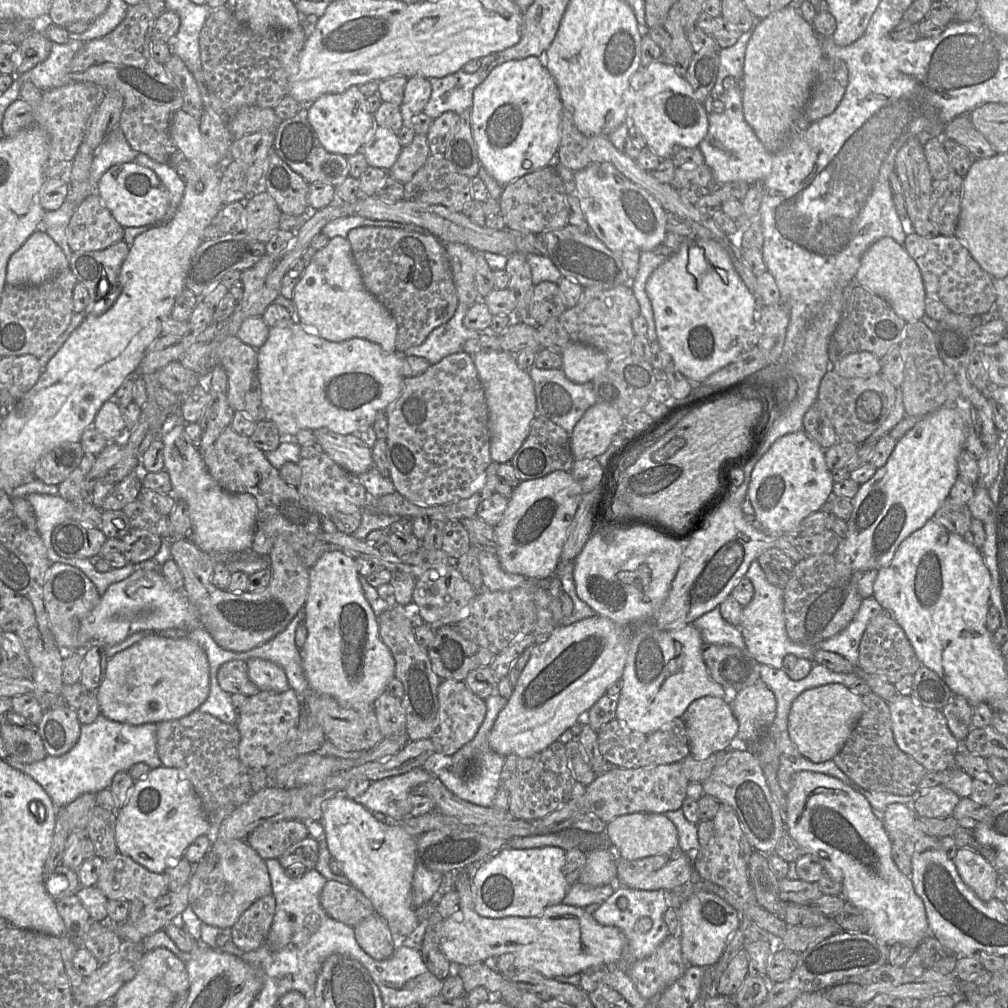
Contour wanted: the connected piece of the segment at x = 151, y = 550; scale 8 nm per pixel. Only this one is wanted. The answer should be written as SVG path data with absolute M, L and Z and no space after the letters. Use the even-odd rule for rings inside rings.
M130 528L128 533L121 538L123 553L131 564L140 564L152 559L159 551L162 538L148 530Z

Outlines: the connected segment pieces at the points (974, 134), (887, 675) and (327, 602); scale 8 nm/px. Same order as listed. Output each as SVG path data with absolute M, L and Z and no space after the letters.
M959 115L946 123L943 137L967 148L975 158L991 158L996 152L989 141L975 128L968 115Z
M886 611L871 618L862 636L859 648L859 669L875 674L884 680L895 684L906 674L914 674L922 663L904 630Z
M330 549L320 556L309 574L309 590L304 606L308 633L300 650L309 689L333 697L343 707L358 703L373 705L395 677L395 660L380 638L377 616L364 595L356 561L340 549Z

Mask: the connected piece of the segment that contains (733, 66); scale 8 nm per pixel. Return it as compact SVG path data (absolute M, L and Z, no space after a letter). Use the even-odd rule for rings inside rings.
M756 19L756 20L755 20L755 23L754 23L754 25L753 25L753 27L752 27L751 29L749 29L748 31L742 33L741 36L738 38L737 42L736 42L734 45L732 45L732 46L730 46L730 47L727 47L727 48L721 48L721 49L719 50L719 69L718 69L718 73L717 73L716 82L715 82L715 84L714 84L714 86L713 86L713 88L712 88L712 90L710 91L710 95L714 97L714 100L715 100L715 99L720 99L720 97L722 96L722 94L723 94L723 92L724 92L723 80L724 80L726 77L733 77L733 78L735 78L735 79L738 80L738 81L742 79L742 76L743 76L743 67L744 67L744 58L745 58L745 52L746 52L747 44L748 44L748 41L749 41L749 39L750 39L750 37L751 37L751 35L752 35L752 32L753 32L753 29L754 29L754 26L755 26L757 20L760 20L760 19Z

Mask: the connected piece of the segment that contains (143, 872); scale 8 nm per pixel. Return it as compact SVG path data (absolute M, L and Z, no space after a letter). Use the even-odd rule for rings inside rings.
M119 852L104 860L95 886L108 900L139 900L144 906L153 904L169 891L165 873L150 872Z

